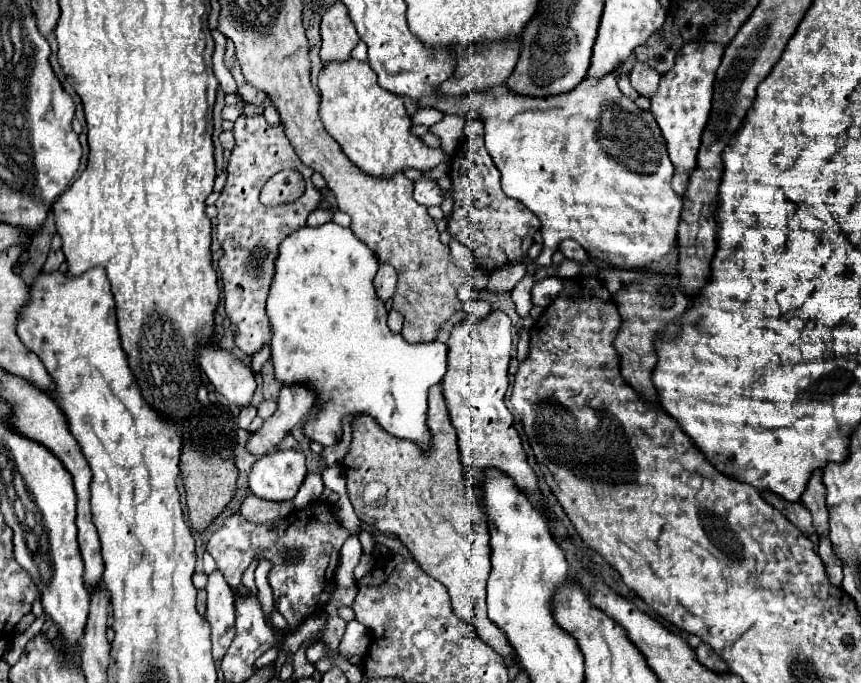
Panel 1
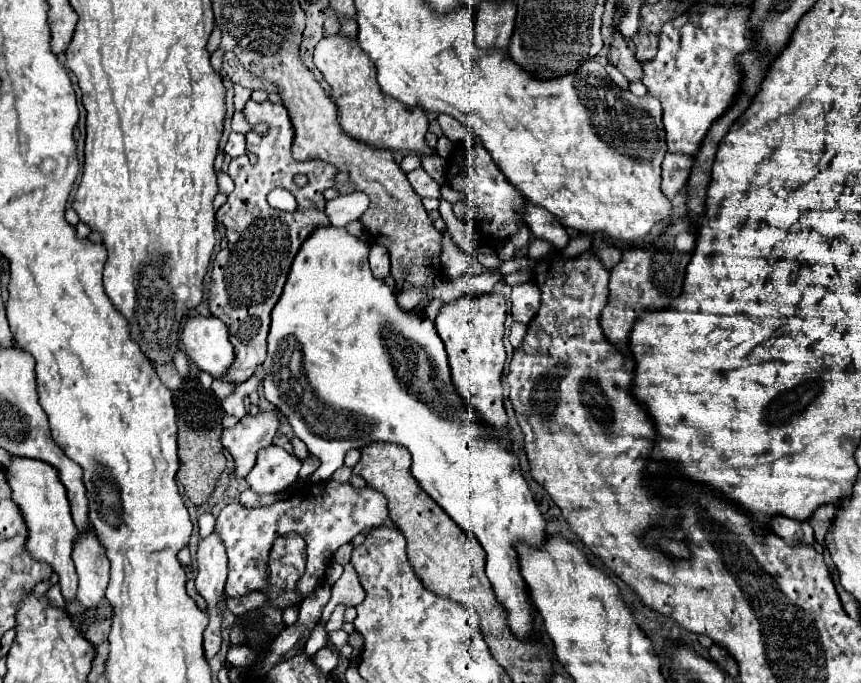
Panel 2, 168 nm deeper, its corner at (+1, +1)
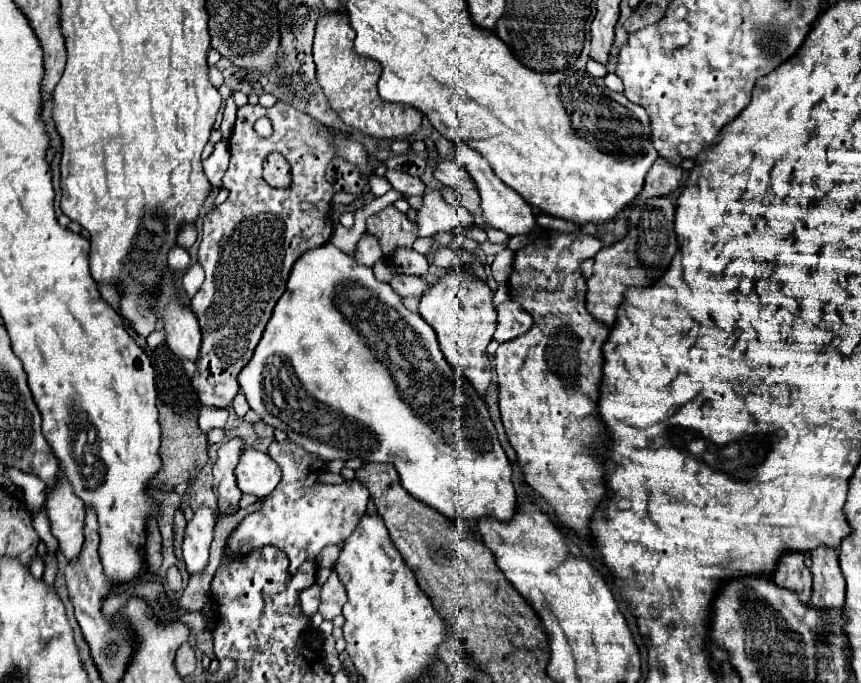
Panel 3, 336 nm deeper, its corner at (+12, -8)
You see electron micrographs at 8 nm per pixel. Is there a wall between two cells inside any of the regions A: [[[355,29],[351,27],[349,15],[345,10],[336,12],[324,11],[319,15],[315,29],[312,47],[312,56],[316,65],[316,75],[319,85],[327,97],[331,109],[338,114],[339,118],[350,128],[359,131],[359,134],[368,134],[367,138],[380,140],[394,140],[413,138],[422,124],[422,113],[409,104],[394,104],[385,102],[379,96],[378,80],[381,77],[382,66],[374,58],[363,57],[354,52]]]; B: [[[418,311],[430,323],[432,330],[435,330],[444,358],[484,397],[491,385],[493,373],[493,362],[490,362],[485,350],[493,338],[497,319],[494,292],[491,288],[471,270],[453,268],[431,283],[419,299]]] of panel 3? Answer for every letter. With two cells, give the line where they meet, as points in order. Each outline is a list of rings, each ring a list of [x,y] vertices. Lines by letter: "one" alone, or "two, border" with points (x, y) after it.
A: one
B: one

